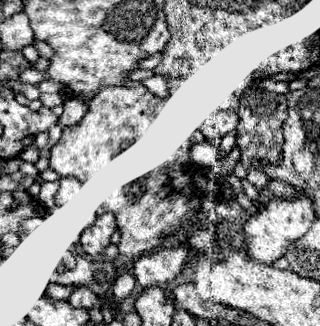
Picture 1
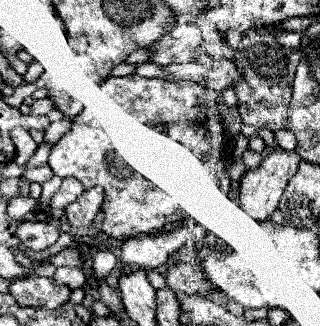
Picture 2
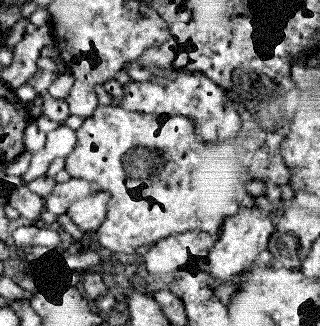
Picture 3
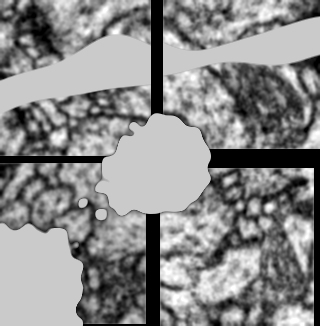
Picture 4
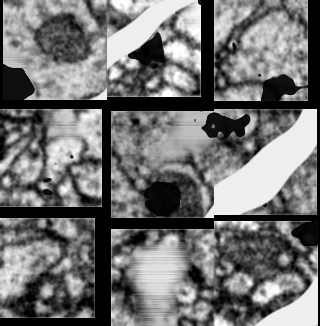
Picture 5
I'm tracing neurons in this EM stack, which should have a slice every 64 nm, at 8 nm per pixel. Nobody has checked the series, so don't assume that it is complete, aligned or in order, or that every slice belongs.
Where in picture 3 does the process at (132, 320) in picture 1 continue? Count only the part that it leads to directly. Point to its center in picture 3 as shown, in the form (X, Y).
(94, 285)

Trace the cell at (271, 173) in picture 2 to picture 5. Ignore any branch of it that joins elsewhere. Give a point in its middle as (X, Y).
(23, 265)

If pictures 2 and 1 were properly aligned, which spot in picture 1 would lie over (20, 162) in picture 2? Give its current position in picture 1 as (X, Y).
(25, 160)

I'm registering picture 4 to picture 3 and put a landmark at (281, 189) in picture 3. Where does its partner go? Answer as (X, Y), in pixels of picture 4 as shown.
(274, 195)

